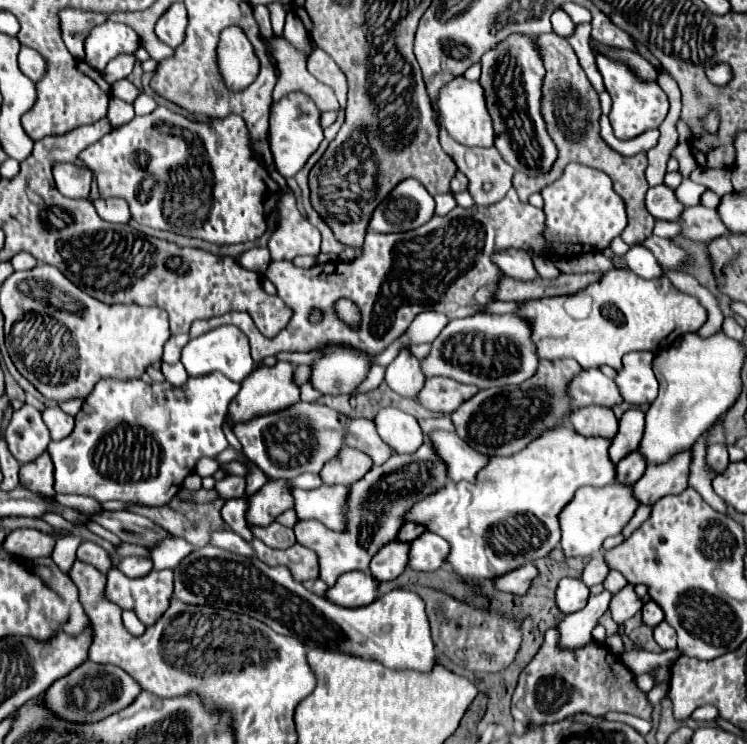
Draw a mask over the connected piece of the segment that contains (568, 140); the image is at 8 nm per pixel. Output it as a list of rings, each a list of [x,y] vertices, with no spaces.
[[[544,33],[542,37],[538,37],[538,41],[540,41],[538,47],[542,49],[545,67],[544,83],[542,83],[544,99],[542,99],[540,107],[542,107],[542,115],[544,115],[544,121],[548,127],[548,135],[552,135],[552,141],[558,147],[558,159],[556,159],[552,171],[532,177],[532,179],[528,179],[528,175],[524,175],[524,173],[514,173],[512,185],[518,193],[518,197],[522,201],[528,201],[528,197],[532,193],[542,191],[548,183],[552,183],[556,177],[560,177],[564,167],[572,161],[600,169],[606,175],[610,175],[610,179],[614,183],[614,191],[624,199],[626,209],[628,209],[628,227],[624,229],[624,233],[620,237],[628,245],[642,243],[644,239],[648,239],[652,235],[652,229],[656,223],[656,219],[644,207],[644,195],[650,187],[644,177],[646,153],[640,153],[634,157],[622,157],[620,153],[612,151],[604,143],[604,139],[600,139],[600,115],[602,115],[600,99],[598,99],[598,93],[594,91],[592,83],[588,83],[588,77],[578,63],[574,49],[570,47],[570,43],[564,37],[558,37],[556,33]]]

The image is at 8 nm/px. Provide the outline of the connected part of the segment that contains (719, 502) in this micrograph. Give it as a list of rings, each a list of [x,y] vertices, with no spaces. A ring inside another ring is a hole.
[[[702,435],[696,443],[694,443],[694,449],[692,449],[692,455],[694,455],[694,461],[692,461],[692,475],[690,475],[690,487],[694,487],[702,499],[718,513],[728,513],[728,507],[724,503],[724,499],[720,499],[714,489],[712,489],[712,479],[714,475],[704,471],[706,467],[706,435]]]

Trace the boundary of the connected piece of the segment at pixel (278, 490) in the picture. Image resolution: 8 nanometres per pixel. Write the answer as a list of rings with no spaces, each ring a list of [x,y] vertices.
[[[268,481],[258,493],[248,497],[248,525],[270,525],[280,513],[292,509],[292,485]]]

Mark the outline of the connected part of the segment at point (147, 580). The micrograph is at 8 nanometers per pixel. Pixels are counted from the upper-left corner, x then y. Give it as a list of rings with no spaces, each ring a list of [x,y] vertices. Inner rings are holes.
[[[110,569],[106,597],[122,609],[132,609],[138,619],[150,627],[168,609],[172,597],[172,571],[150,571],[144,577],[130,579],[122,571]]]

